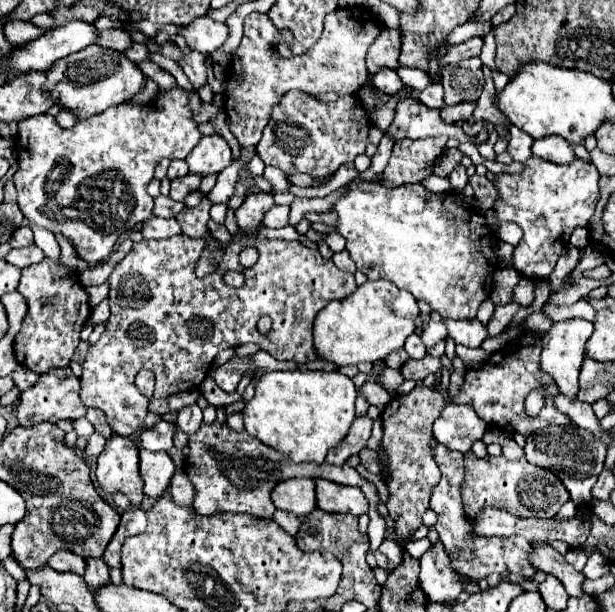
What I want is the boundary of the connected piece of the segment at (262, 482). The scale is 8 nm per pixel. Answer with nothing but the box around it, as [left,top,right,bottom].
[186,422,386,552]

